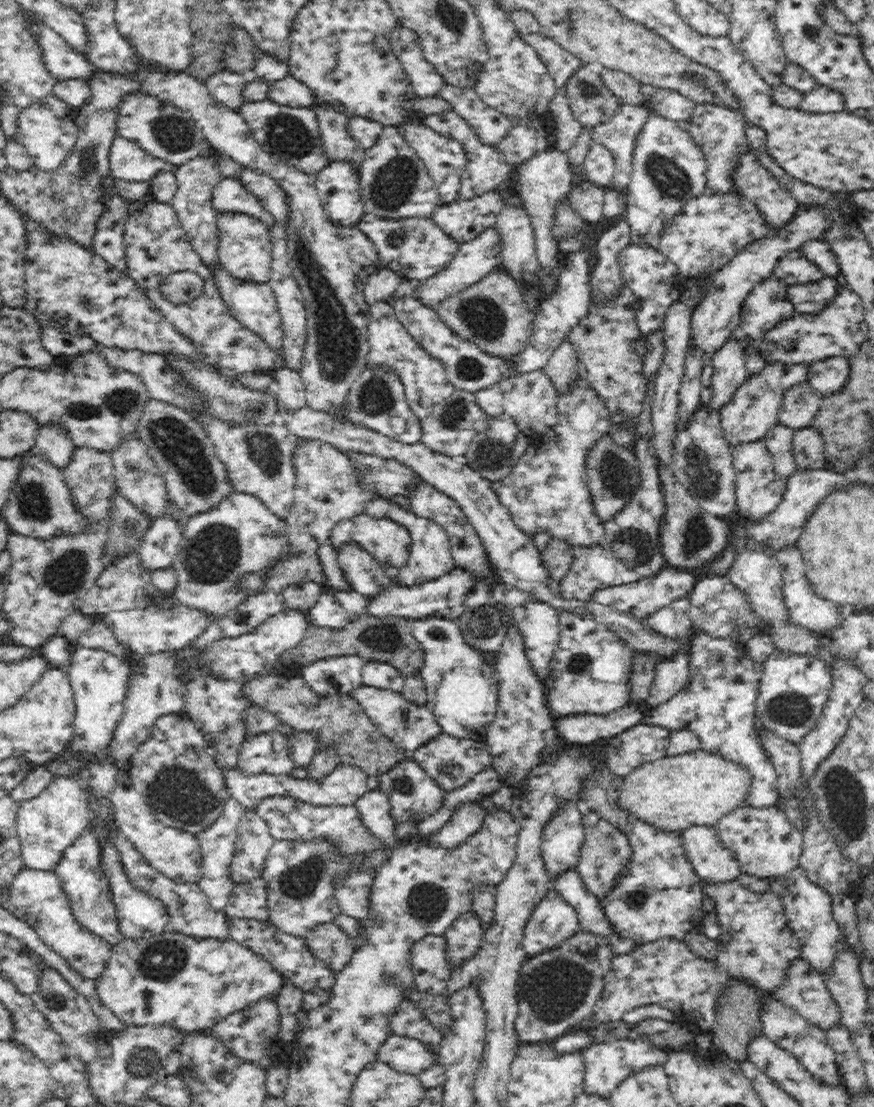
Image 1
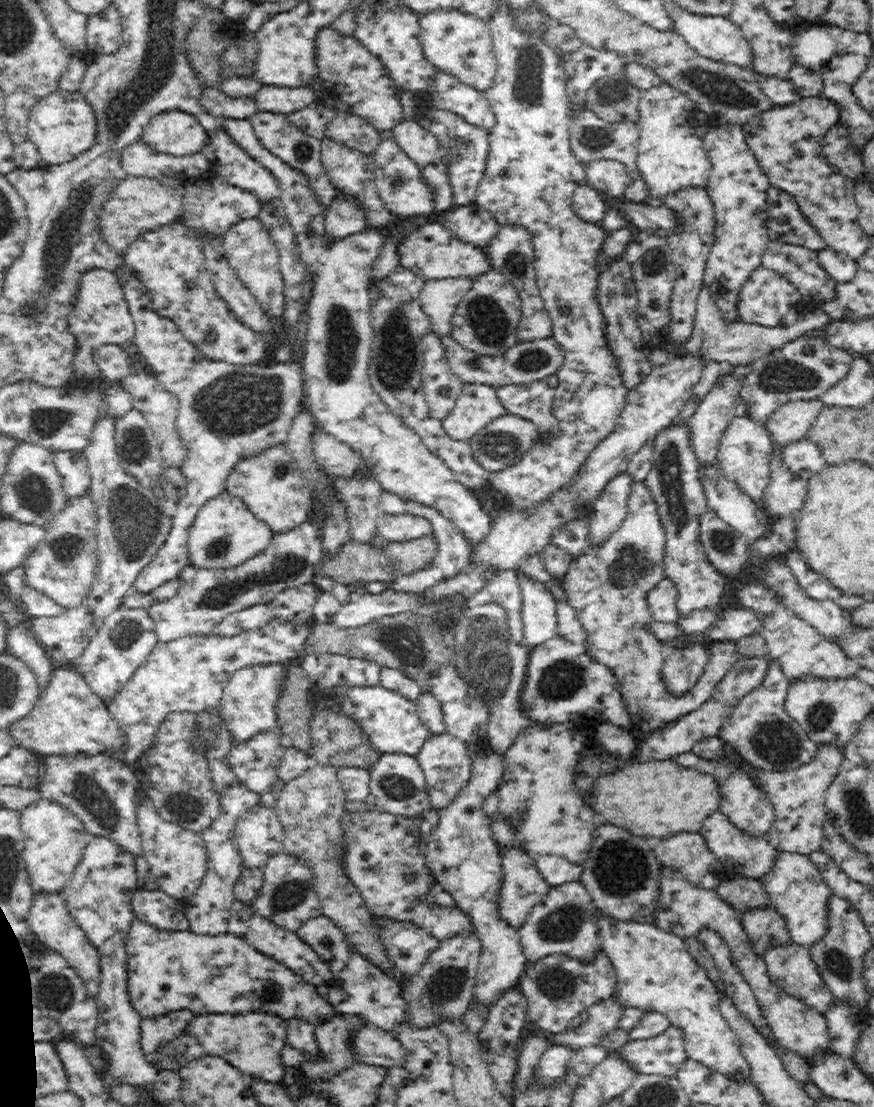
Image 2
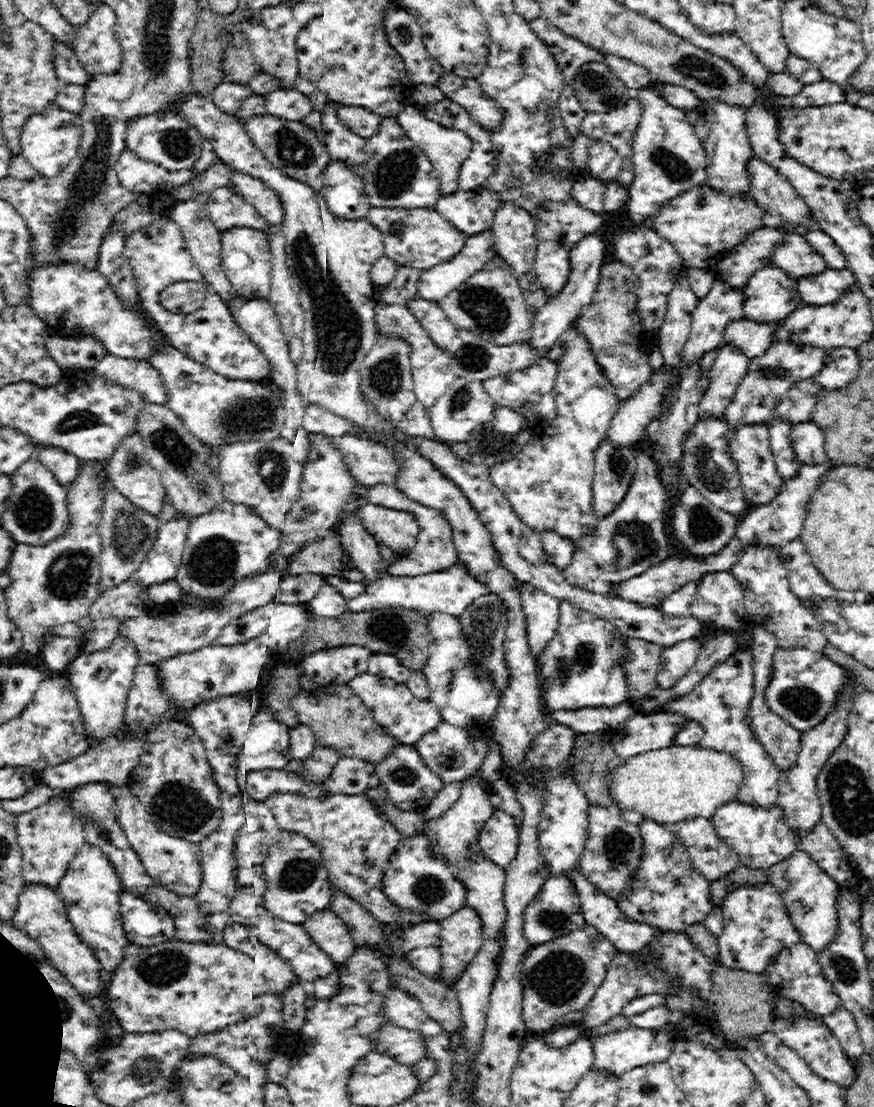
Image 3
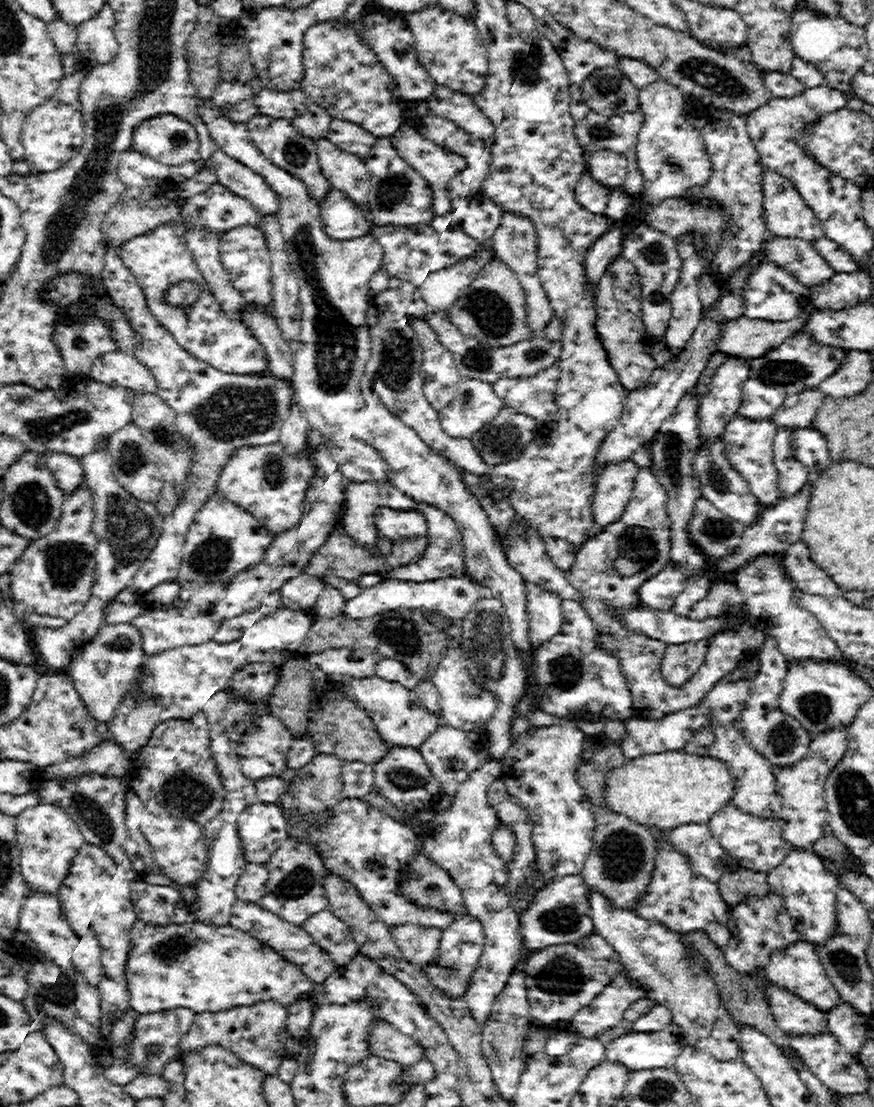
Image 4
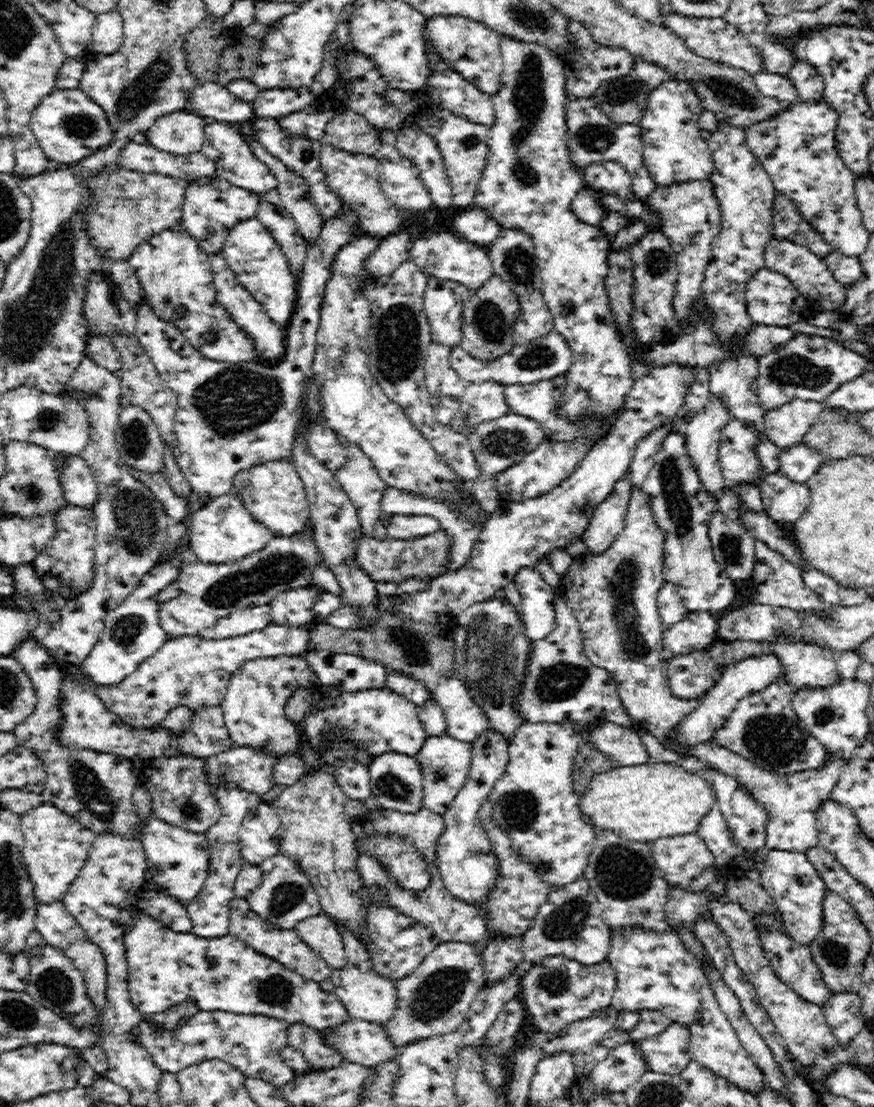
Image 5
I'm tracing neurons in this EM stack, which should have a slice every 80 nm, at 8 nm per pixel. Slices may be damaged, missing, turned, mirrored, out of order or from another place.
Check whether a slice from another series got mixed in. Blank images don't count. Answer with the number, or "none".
none

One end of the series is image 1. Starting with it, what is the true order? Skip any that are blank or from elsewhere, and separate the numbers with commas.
1, 3, 4, 2, 5

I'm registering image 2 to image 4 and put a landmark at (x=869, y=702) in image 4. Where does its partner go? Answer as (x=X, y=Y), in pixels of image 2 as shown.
(x=865, y=709)

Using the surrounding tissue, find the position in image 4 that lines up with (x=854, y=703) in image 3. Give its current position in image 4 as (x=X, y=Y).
(x=857, y=706)

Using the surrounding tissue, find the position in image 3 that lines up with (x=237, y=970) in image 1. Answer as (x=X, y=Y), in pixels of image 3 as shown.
(x=236, y=980)

